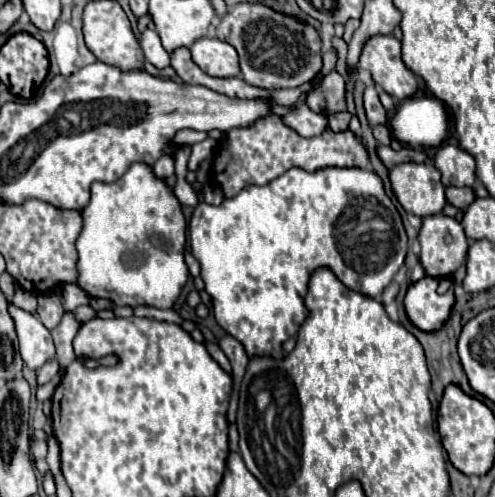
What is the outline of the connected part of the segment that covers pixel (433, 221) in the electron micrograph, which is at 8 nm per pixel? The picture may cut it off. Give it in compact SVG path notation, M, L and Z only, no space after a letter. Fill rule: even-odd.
M431 215L423 219L419 233L421 263L431 277L447 277L457 271L467 257L467 237L455 217Z

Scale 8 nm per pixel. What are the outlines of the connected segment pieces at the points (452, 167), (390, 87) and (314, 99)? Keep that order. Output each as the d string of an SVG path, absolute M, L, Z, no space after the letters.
M443 145L437 151L435 167L443 175L445 187L471 187L475 183L475 157L457 145Z
M393 35L371 37L361 53L359 67L371 71L373 81L395 101L403 101L417 91L417 75L401 59L401 43Z
M331 71L329 75L323 77L321 87L313 89L307 95L307 105L315 113L335 113L335 111L345 111L345 77L339 75L337 71Z

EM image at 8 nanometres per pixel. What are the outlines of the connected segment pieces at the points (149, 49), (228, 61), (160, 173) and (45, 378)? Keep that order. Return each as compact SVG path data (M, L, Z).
M145 29L145 31L141 33L141 47L143 47L145 59L147 59L149 63L153 63L155 67L163 69L163 67L169 65L169 53L163 49L161 39L159 39L159 35L157 35L155 31Z
M199 39L191 45L193 61L211 77L239 77L237 51L219 39Z
M163 155L163 157L153 165L153 173L155 173L155 177L159 177L159 179L171 177L171 175L173 175L173 169L175 169L173 157L167 157L167 155Z
M53 359L53 361L47 361L47 363L37 371L37 383L39 383L39 385L49 383L49 381L57 375L57 371L59 371L57 361L55 361L55 359Z

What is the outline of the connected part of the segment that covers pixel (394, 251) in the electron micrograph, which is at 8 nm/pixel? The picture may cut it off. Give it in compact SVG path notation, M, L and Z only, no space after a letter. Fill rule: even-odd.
M291 167L263 187L249 185L241 189L219 207L199 201L189 221L189 247L201 265L201 279L205 281L205 291L213 299L217 323L243 343L249 357L281 357L283 341L297 335L305 321L303 297L307 293L311 269L331 267L349 289L369 297L381 297L383 289L405 261L407 233L401 215L387 197L385 185L375 171L359 167L323 167L309 173ZM367 221L379 221L379 229L371 229Z

